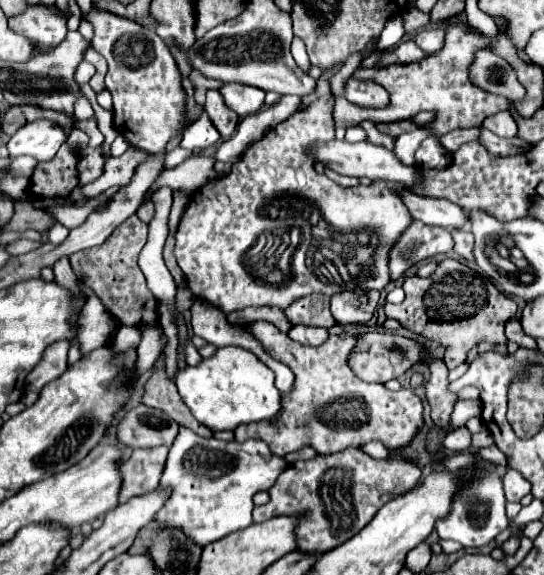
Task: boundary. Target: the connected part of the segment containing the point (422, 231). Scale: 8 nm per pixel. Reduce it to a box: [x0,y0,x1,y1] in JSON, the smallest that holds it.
[390,221,452,281]

